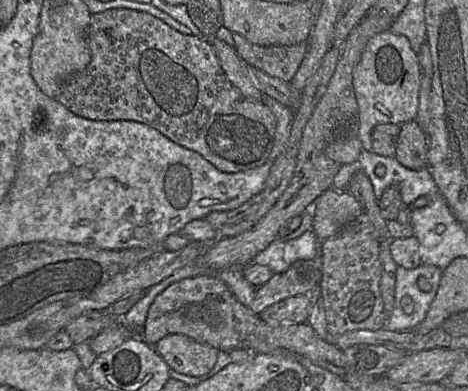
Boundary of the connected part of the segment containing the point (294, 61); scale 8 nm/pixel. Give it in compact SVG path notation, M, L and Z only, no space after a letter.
M232 32L232 39L236 52L245 62L287 82L294 77L307 50L307 41L263 46L250 42L237 32Z

